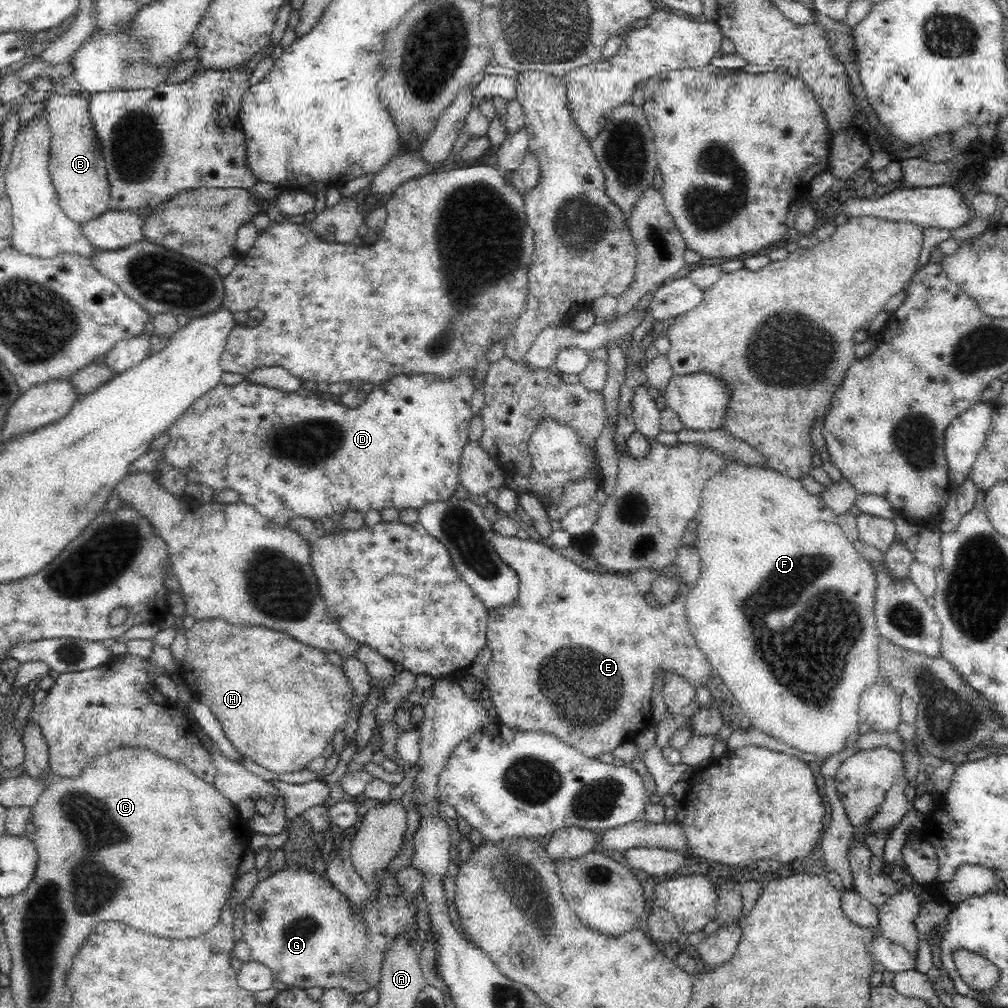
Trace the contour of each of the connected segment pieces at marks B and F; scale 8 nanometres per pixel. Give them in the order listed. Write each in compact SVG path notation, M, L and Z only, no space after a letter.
M54 92L45 98L45 103L47 125L51 130L51 146L47 166L51 181L64 214L80 227L84 227L86 222L96 220L104 212L108 212L110 202L104 161L100 154L96 135L92 130L86 95L82 93L60 95Z
M732 462L720 472L716 472L709 478L702 492L698 520L700 525L694 547L699 552L700 573L695 584L684 591L687 625L697 648L704 653L713 670L722 678L724 686L734 695L737 708L758 730L792 748L817 754L821 759L837 754L845 748L848 738L856 729L859 720L860 694L864 689L875 686L880 677L878 650L880 636L874 616L878 579L873 564L856 551L839 525L837 514L834 514L819 496L809 494L799 479L788 478L772 468L764 470Z

